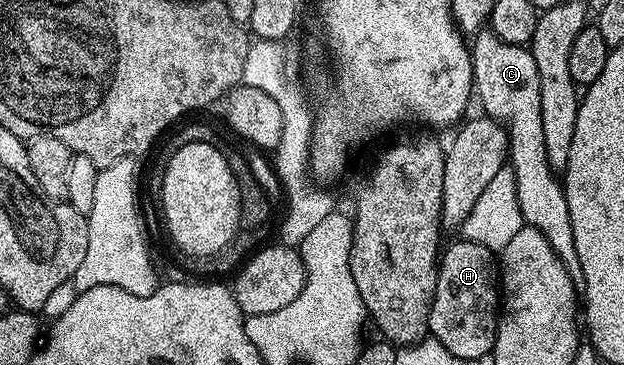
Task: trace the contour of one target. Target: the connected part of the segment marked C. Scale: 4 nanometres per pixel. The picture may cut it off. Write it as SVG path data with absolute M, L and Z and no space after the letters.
M484 28L474 35L469 49L474 97L477 102L479 98L483 105L482 113L503 125L507 132L509 168L517 184L517 208L521 208L523 221L526 225L537 228L537 232L541 232L541 236L545 236L545 240L553 244L553 252L557 252L561 264L565 264L575 287L582 287L581 260L577 260L577 244L573 244L573 220L569 220L569 204L563 191L563 183L549 164L549 156L545 152L545 131L541 129L541 76L537 76L537 60L533 60L527 46L505 44L490 28Z

